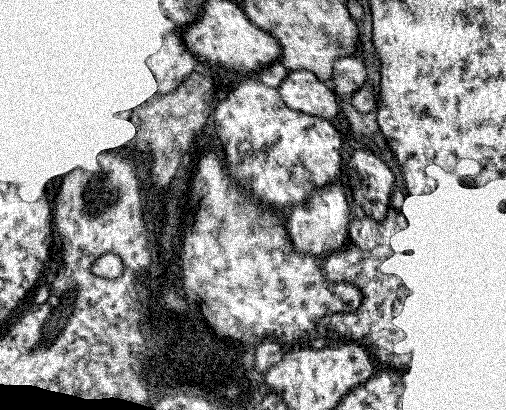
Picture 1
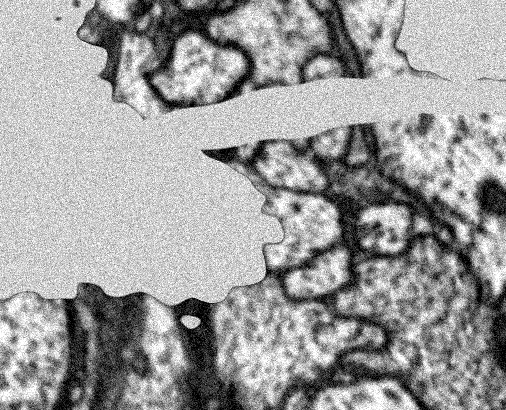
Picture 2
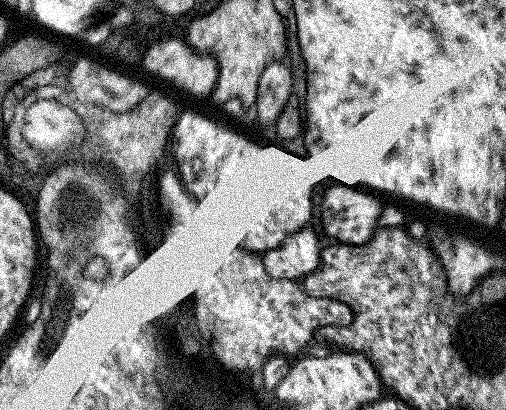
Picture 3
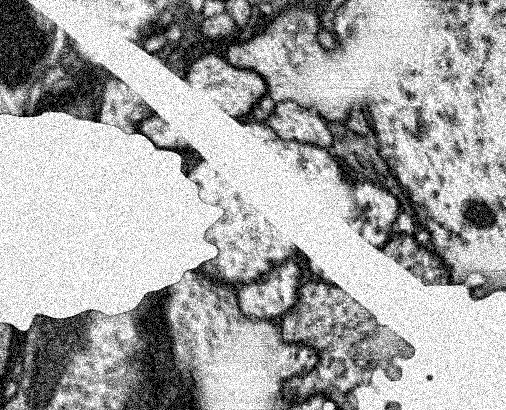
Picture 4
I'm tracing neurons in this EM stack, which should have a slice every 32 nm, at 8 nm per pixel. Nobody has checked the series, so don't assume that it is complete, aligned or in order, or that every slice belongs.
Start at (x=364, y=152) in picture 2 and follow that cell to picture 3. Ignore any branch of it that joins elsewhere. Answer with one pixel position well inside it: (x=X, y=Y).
(x=288, y=125)

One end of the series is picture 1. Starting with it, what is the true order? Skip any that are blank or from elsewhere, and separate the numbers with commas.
1, 3, 2, 4

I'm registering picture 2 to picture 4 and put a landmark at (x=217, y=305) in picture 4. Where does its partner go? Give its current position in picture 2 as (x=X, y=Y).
(x=260, y=295)

